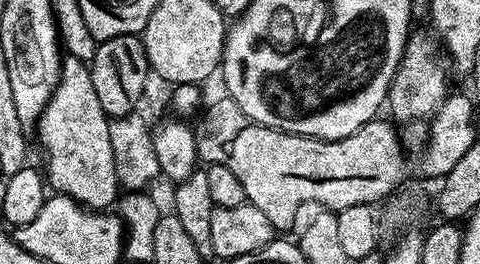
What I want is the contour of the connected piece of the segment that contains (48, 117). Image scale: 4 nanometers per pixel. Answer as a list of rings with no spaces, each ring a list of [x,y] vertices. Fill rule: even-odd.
[[[67,55],[62,62],[56,90],[38,119],[36,133],[46,151],[44,179],[47,185],[55,193],[71,196],[83,208],[106,210],[120,196],[111,139],[108,136],[110,121],[111,117],[100,106],[100,98],[96,98],[87,61]]]

